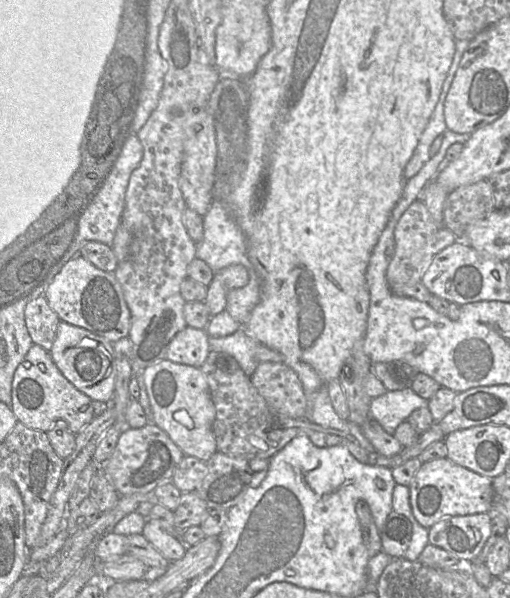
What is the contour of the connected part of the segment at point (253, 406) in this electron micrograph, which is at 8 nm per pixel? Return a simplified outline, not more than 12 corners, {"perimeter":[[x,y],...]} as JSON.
{"perimeter":[[210,350],[200,370],[217,451],[270,459],[297,435],[349,434],[278,413],[237,360]]}

